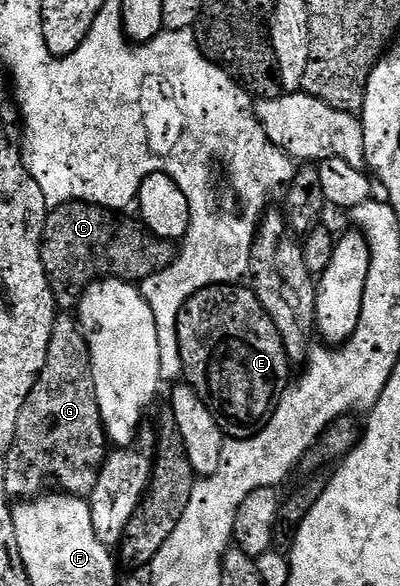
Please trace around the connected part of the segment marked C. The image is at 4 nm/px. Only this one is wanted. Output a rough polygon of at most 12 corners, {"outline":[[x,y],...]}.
{"outline":[[52,207],[41,262],[56,305],[110,278],[140,282],[177,248],[122,211]]}

